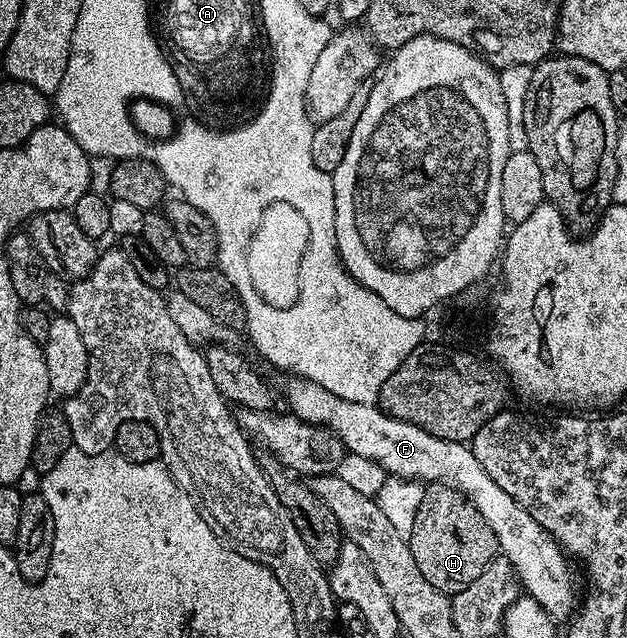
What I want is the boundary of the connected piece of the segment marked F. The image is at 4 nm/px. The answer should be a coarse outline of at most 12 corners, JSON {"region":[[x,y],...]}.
{"region":[[304,377],[288,410],[390,476],[462,491],[554,620],[579,606],[570,556],[472,446]]}

